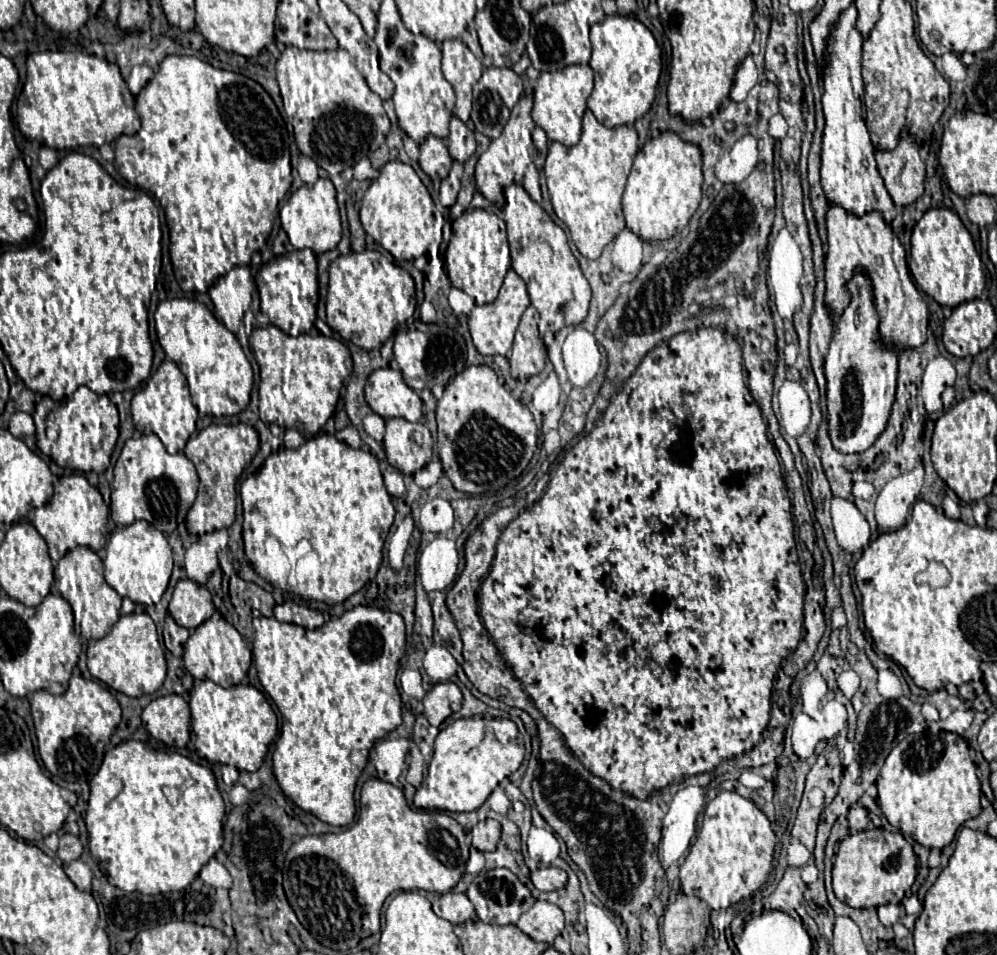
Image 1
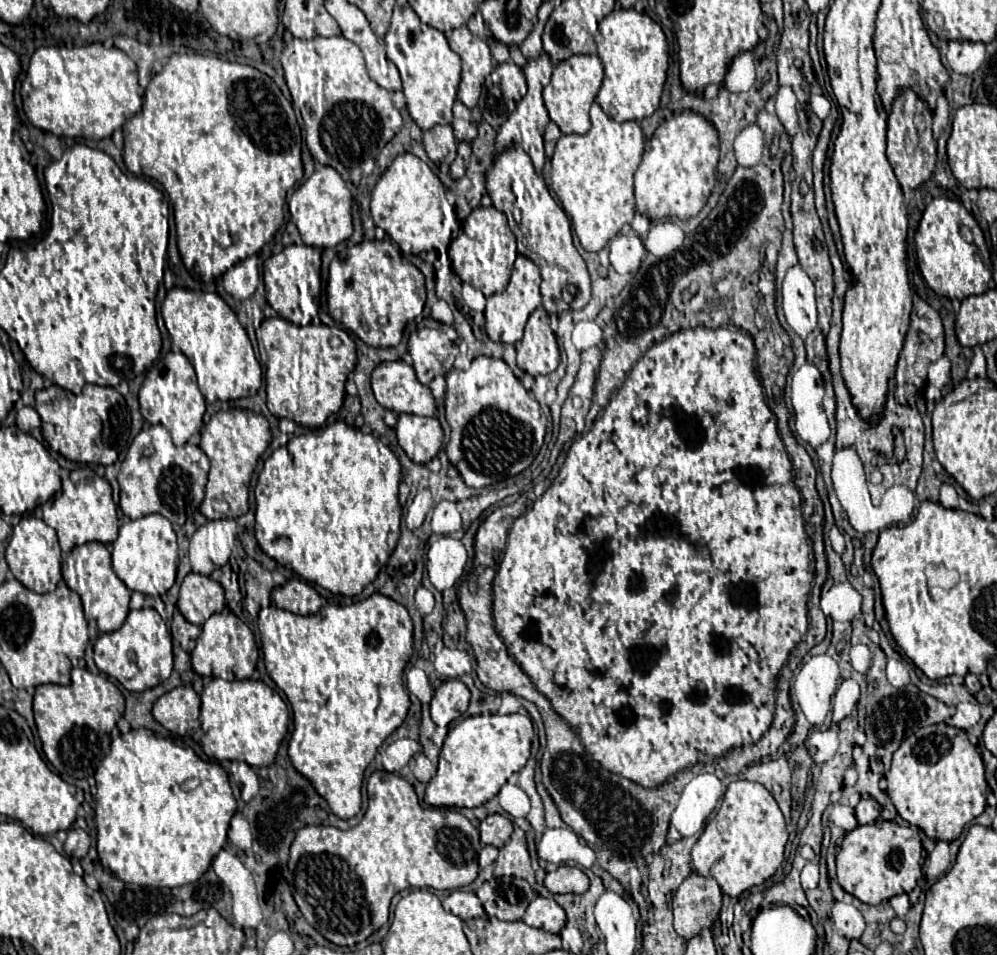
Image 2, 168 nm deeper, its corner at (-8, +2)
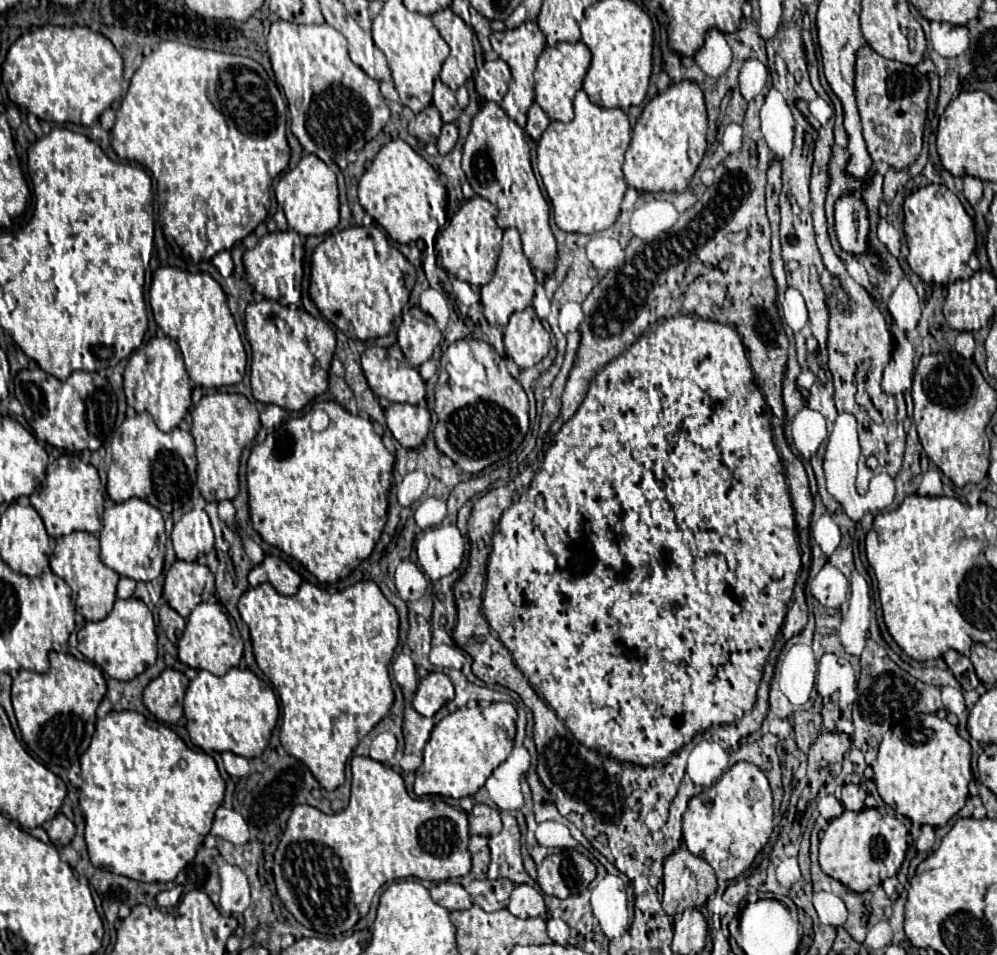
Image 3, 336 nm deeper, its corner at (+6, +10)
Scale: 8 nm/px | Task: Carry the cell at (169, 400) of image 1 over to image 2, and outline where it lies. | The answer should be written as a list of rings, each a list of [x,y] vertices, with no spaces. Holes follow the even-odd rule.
[[[168,352],[164,358],[154,362],[138,392],[138,402],[144,420],[152,426],[162,424],[176,446],[184,446],[188,438],[203,427],[206,400],[198,390],[194,368],[182,352]]]

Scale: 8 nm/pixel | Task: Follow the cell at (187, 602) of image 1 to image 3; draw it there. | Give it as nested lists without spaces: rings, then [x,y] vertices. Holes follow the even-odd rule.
[[[176,560],[166,572],[164,598],[180,614],[188,616],[200,602],[214,594],[214,574],[198,562]]]

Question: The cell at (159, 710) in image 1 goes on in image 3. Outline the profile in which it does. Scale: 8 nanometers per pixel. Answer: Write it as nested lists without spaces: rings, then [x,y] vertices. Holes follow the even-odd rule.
[[[166,668],[144,688],[144,704],[146,708],[162,722],[176,724],[184,710],[182,700],[188,688],[188,678],[172,668]]]

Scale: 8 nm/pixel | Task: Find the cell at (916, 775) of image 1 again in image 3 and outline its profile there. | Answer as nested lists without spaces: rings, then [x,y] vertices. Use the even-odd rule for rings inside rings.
[[[918,714],[884,734],[872,770],[878,794],[896,814],[920,826],[946,826],[968,798],[968,782],[972,780],[970,744],[958,736],[948,720],[940,720],[936,714]]]

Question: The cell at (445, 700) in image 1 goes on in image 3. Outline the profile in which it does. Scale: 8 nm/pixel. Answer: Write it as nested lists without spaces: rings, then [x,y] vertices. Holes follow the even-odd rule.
[[[430,672],[426,678],[422,678],[412,706],[422,716],[434,716],[450,700],[454,700],[454,686],[450,678],[442,672]]]

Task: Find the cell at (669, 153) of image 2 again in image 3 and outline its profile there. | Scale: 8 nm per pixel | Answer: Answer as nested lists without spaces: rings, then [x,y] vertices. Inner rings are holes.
[[[688,80],[670,84],[646,104],[632,128],[632,142],[624,160],[628,186],[640,192],[682,192],[706,152],[706,132],[706,102],[700,86]]]

